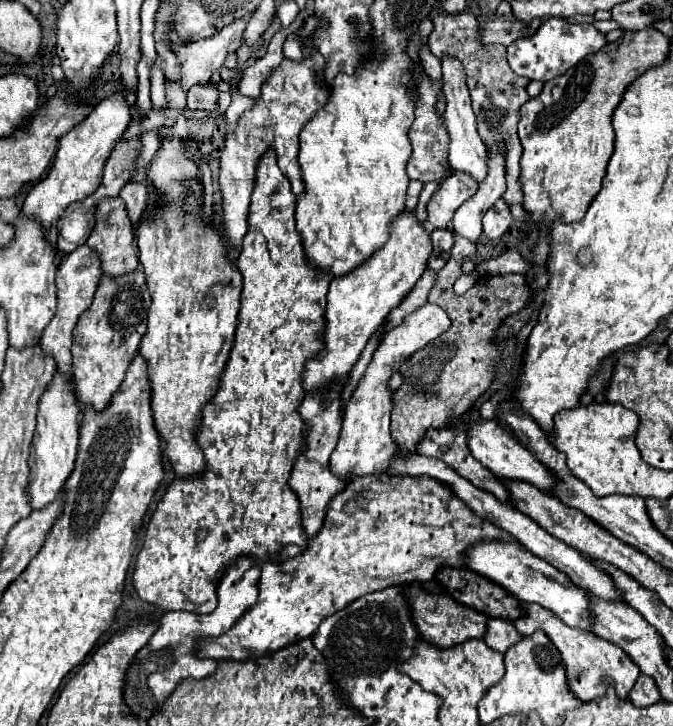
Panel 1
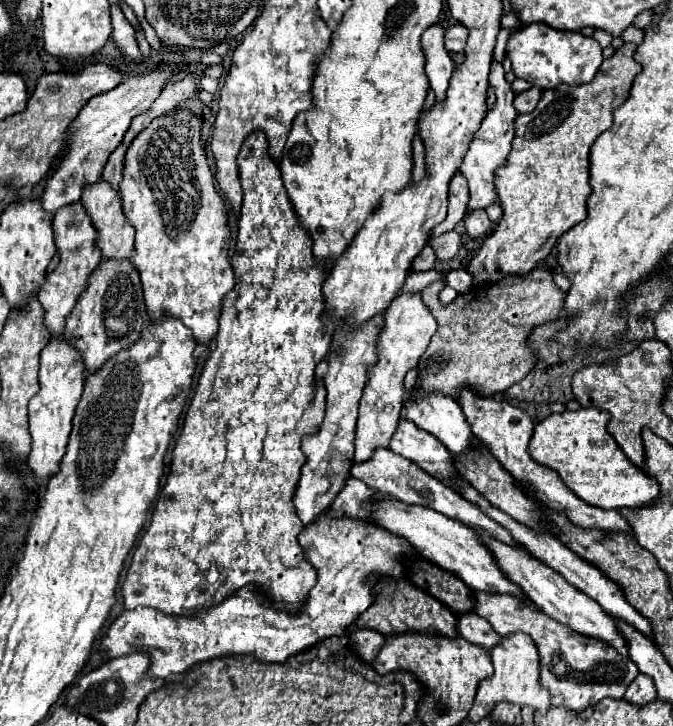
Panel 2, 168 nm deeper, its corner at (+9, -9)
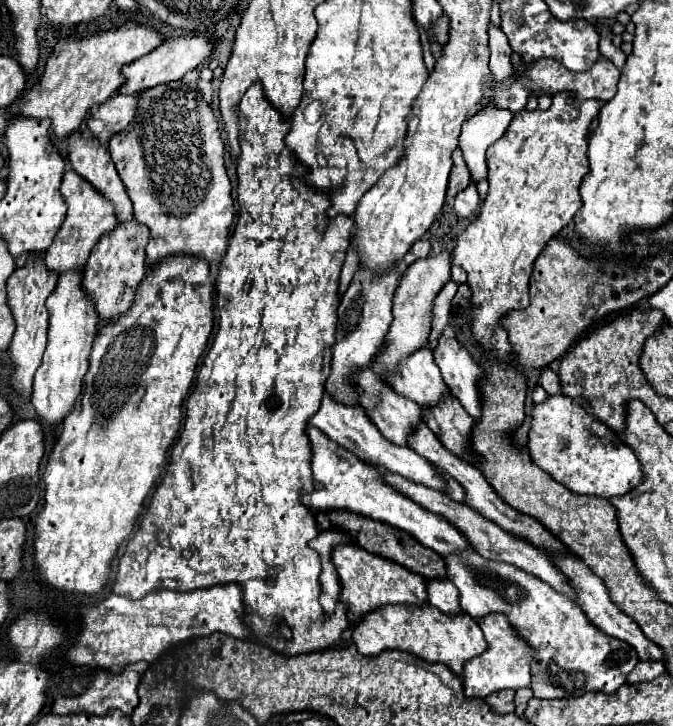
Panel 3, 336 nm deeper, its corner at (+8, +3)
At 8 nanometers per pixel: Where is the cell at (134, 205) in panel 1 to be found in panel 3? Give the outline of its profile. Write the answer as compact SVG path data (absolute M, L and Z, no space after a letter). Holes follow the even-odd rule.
M122 94L102 102L102 106L96 106L86 120L90 132L102 144L106 144L114 132L122 132L134 120L136 102L138 102L136 96Z

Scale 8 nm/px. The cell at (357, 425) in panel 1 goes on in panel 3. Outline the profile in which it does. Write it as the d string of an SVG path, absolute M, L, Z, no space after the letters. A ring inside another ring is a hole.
M442 250L436 256L416 260L404 272L402 282L394 296L394 322L386 334L386 348L382 350L378 360L372 364L372 370L380 378L384 378L384 372L394 372L402 358L426 346L430 336L430 326L432 326L432 304L440 288L450 280L450 268L452 268L452 250Z

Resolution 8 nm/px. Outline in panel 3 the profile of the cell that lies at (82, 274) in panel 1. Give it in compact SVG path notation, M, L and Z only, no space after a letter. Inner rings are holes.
M68 170L64 174L62 192L64 192L64 200L68 204L66 220L60 226L52 246L46 250L46 266L58 274L72 270L72 268L82 268L90 256L90 250L102 238L102 234L114 230L114 226L118 224L116 210L110 204L110 200L106 200L88 180L78 176L74 170Z

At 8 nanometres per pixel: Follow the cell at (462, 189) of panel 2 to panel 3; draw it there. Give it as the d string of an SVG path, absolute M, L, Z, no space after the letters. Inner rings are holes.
M456 148L452 152L452 170L450 170L450 182L448 182L448 192L446 192L446 204L452 206L454 196L458 192L462 192L470 182L472 182L472 178L470 178L470 170L462 158L462 150Z

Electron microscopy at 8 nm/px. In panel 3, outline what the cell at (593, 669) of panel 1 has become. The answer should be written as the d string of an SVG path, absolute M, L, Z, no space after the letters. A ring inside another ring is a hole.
M472 548L444 556L444 564L448 580L458 588L460 608L464 612L470 616L502 612L516 634L534 650L530 668L536 698L578 698L592 690L614 692L626 682L630 670L638 664L638 656L630 644L594 628L578 604L540 578L522 572L512 564L488 560ZM512 588L516 590L514 596L510 594Z

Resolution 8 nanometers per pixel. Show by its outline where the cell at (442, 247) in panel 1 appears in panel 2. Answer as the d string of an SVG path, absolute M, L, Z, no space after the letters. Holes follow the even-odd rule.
M427 244L427 246L423 248L423 252L415 258L415 262L413 262L413 270L415 270L415 272L423 272L423 270L429 270L429 268L435 268L435 262L437 262L435 250Z

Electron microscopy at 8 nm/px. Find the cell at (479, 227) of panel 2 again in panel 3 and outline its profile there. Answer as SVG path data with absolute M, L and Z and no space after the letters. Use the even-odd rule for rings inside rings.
M470 184L466 190L458 192L456 200L454 200L454 212L460 216L460 218L470 218L476 214L480 206L480 196L476 192L476 184Z

